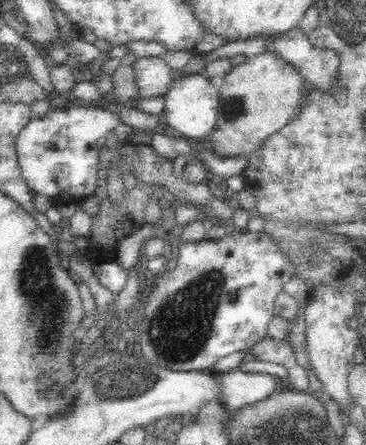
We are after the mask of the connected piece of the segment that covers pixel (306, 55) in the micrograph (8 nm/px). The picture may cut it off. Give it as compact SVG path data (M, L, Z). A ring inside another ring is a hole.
M298 26L281 34L261 34L266 38L266 51L287 61L305 80L327 88L335 78L340 62L339 53L332 48L315 48Z

